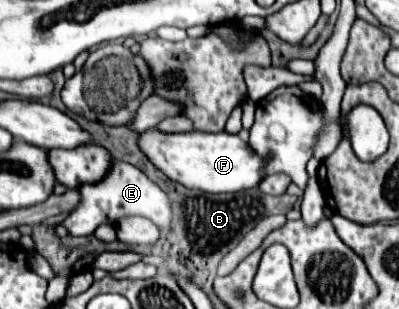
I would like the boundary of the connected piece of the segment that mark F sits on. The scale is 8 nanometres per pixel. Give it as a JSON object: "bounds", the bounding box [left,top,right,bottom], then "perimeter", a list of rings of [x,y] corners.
{"bounds":[138,129,262,193],"perimeter":[[[150,129],[146,133],[138,133],[138,147],[146,157],[150,157],[150,163],[158,167],[168,179],[178,181],[180,185],[186,185],[190,189],[202,189],[206,193],[232,193],[232,191],[244,191],[258,187],[260,183],[260,167],[262,161],[260,157],[244,143],[238,135],[230,135],[226,131],[222,133],[202,133],[202,131],[192,131],[192,133],[162,133],[156,129]]]}

